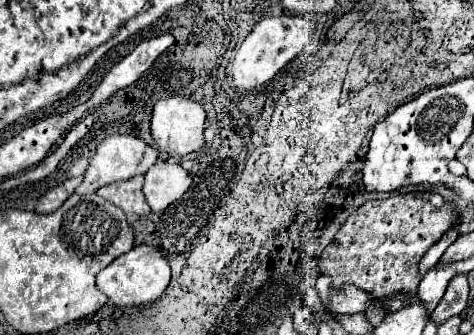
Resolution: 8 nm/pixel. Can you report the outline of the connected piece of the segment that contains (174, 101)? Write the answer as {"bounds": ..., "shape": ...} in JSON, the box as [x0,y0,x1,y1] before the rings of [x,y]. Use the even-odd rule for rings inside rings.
{"bounds":[150,95,206,155],"shape":[[[170,95],[170,97],[156,101],[152,109],[150,133],[154,137],[158,151],[166,151],[170,155],[194,153],[204,145],[204,129],[206,129],[206,111],[202,109],[202,105],[198,105],[190,97]]]}

